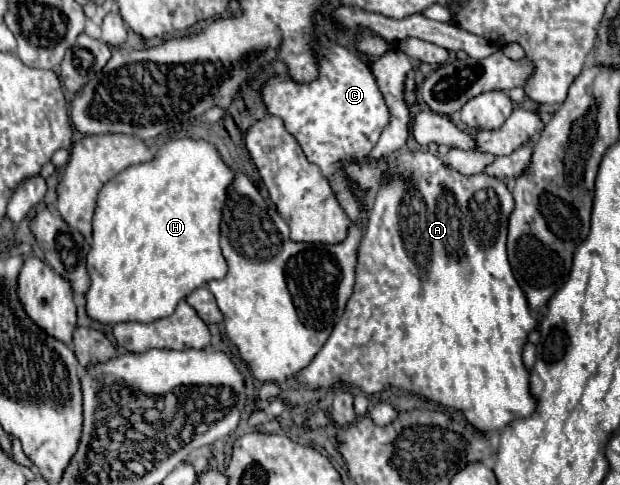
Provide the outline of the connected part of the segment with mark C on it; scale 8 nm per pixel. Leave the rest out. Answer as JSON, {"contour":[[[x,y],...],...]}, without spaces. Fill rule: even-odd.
{"contour":[[[320,40],[318,48],[322,56],[320,76],[308,84],[292,82],[288,76],[276,76],[262,88],[264,104],[268,114],[284,120],[288,132],[300,142],[308,160],[312,160],[324,172],[324,176],[328,176],[328,182],[332,184],[332,190],[336,190],[340,206],[348,218],[352,222],[360,222],[362,212],[348,188],[346,178],[342,176],[350,164],[338,162],[346,158],[362,160],[376,146],[382,128],[390,120],[390,112],[370,72],[370,66],[366,66],[358,54],[330,40]]]}

